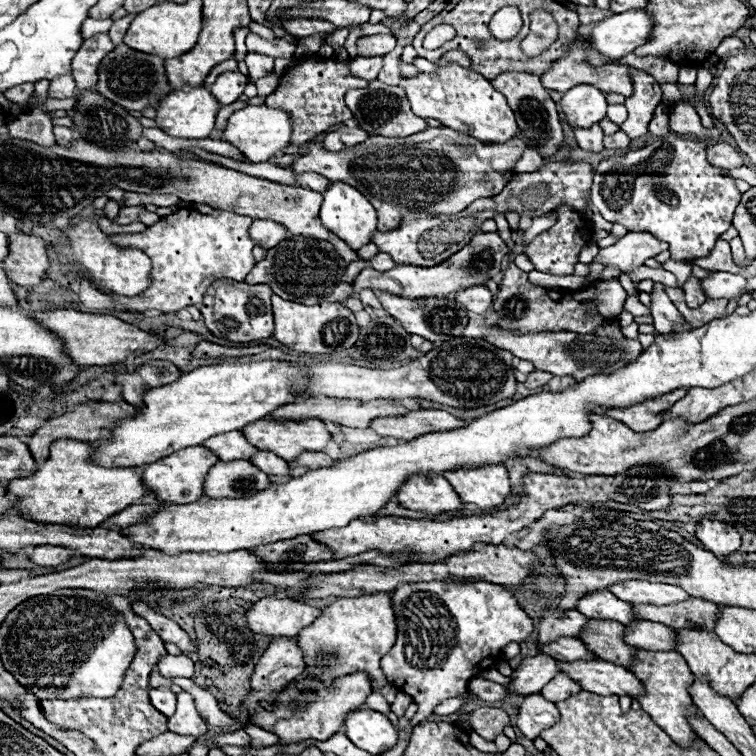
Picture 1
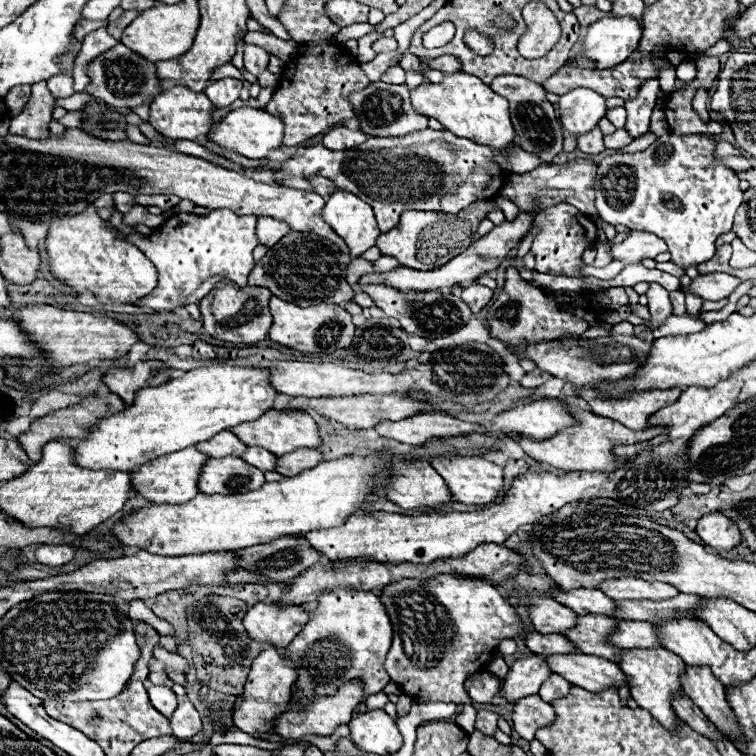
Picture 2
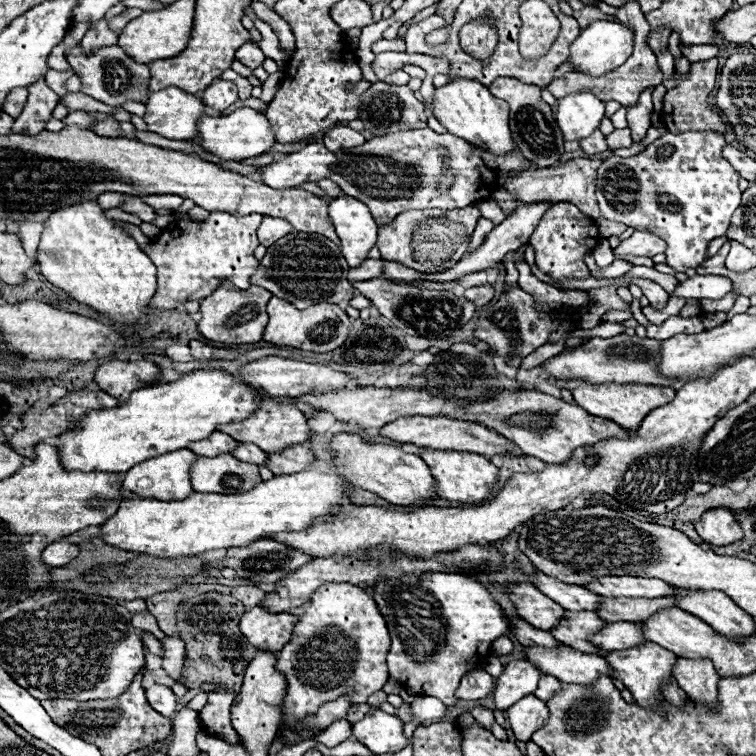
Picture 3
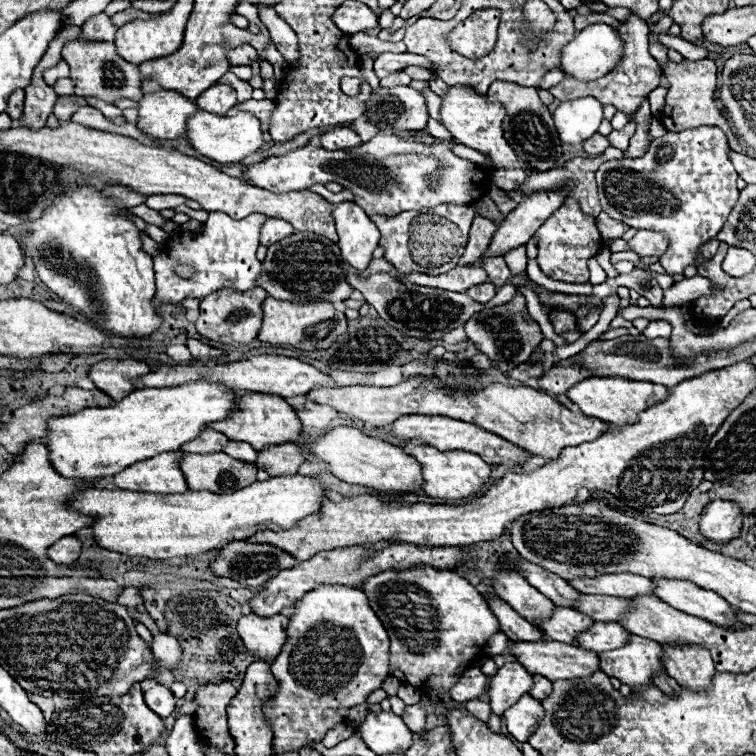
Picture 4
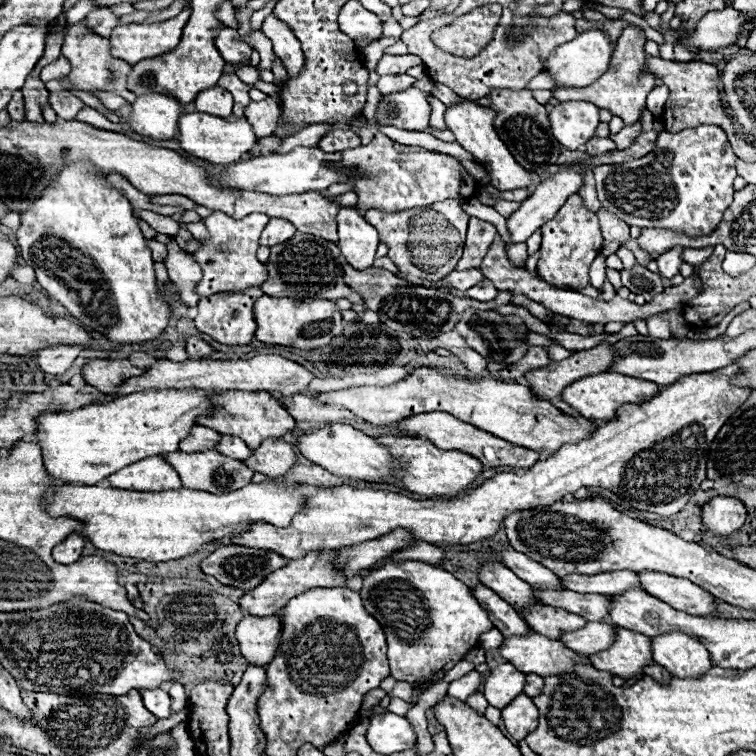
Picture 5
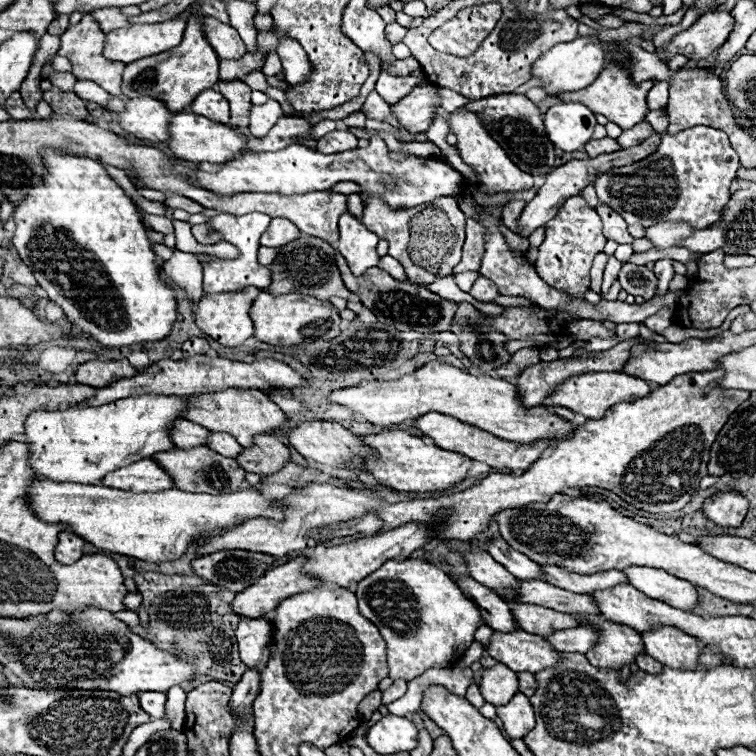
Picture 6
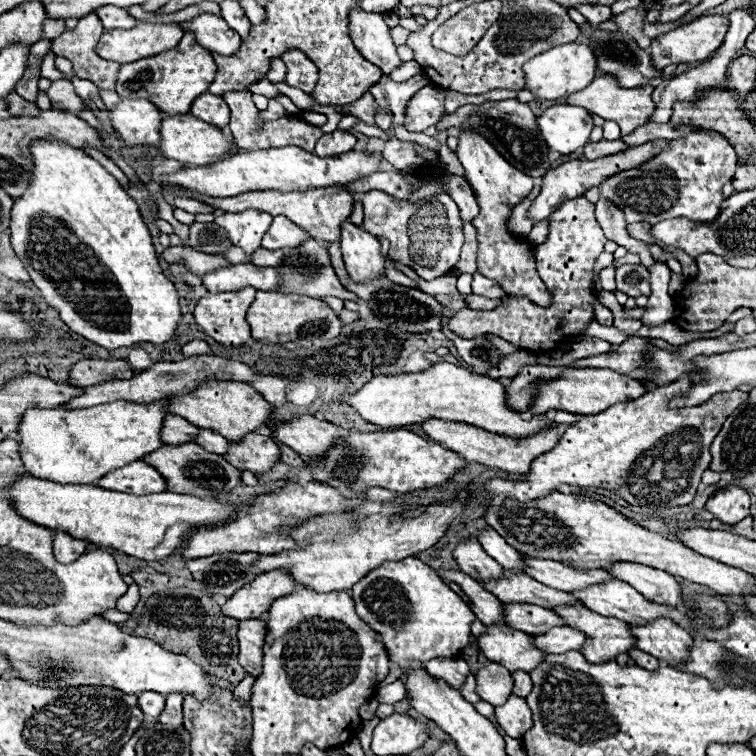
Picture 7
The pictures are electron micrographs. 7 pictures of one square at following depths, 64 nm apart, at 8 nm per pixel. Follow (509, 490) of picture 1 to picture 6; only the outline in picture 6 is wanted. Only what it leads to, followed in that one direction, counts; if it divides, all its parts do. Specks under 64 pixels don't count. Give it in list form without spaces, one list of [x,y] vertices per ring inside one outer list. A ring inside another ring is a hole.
[[[396,430],[396,432],[380,432],[372,436],[364,436],[374,450],[378,450],[378,460],[368,460],[368,472],[384,486],[390,486],[400,492],[444,492],[466,480],[468,468],[472,460],[458,454],[442,450],[434,444],[426,444],[422,438],[412,436],[410,432]]]

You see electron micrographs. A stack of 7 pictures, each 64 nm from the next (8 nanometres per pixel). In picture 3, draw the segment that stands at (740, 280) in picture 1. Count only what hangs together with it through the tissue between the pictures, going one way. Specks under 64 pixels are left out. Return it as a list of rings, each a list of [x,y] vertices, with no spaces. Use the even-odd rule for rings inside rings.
[[[694,276],[688,278],[686,282],[680,282],[676,286],[676,290],[672,292],[674,296],[682,296],[682,298],[724,298],[724,294],[728,294],[732,290],[732,282],[724,276]]]

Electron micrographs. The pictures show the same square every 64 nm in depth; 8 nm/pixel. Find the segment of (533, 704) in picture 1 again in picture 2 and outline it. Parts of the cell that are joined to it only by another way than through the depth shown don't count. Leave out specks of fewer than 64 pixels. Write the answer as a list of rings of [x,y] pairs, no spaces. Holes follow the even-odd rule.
[[[538,694],[520,698],[514,706],[514,714],[512,714],[512,726],[514,730],[524,738],[524,740],[534,740],[536,730],[550,726],[556,718],[556,712],[552,708],[552,704],[544,702]]]

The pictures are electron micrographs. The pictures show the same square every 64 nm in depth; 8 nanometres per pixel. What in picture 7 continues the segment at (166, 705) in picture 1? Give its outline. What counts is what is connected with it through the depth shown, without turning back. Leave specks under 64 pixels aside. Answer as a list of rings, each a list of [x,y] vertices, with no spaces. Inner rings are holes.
[[[142,692],[138,694],[138,706],[146,714],[146,718],[158,718],[164,710],[164,696],[158,692]]]

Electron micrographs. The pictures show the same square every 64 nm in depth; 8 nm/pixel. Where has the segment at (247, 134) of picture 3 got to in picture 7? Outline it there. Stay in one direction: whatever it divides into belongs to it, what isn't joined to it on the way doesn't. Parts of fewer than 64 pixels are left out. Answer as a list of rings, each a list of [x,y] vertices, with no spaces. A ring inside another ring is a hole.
[[[176,114],[176,116],[166,118],[160,126],[160,132],[162,132],[162,140],[160,140],[162,156],[178,160],[186,166],[206,166],[206,164],[220,162],[228,158],[226,154],[232,154],[230,150],[234,148],[234,140],[228,138],[220,128],[200,118],[194,118],[192,114]]]

